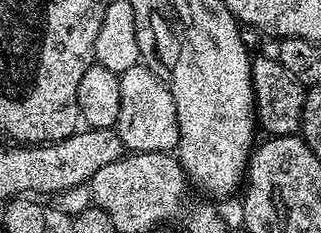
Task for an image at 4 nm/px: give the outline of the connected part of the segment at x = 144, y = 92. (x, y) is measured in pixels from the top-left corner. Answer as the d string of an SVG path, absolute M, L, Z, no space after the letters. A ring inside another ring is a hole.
M144 63L127 67L127 71L119 75L119 119L115 128L126 150L135 153L176 150L179 119L175 115L175 99L171 99L169 88Z

